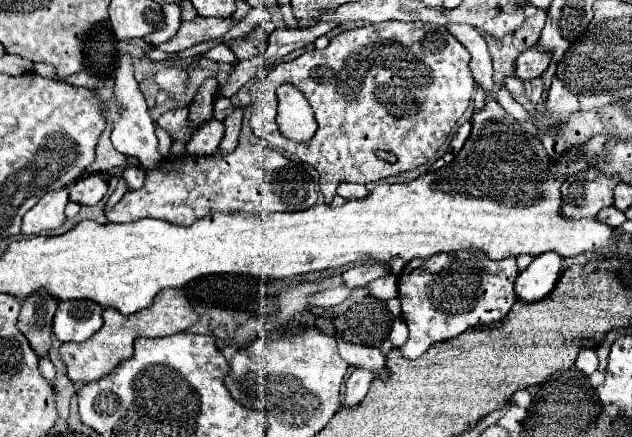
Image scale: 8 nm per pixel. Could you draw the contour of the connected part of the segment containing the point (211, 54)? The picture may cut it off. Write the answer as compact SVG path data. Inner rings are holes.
M219 43L219 45L215 45L213 49L209 49L203 57L209 57L209 59L217 59L217 61L225 61L225 63L231 63L231 65L235 65L237 63L237 59L235 59L235 55L233 55L233 51L225 45L225 43Z

